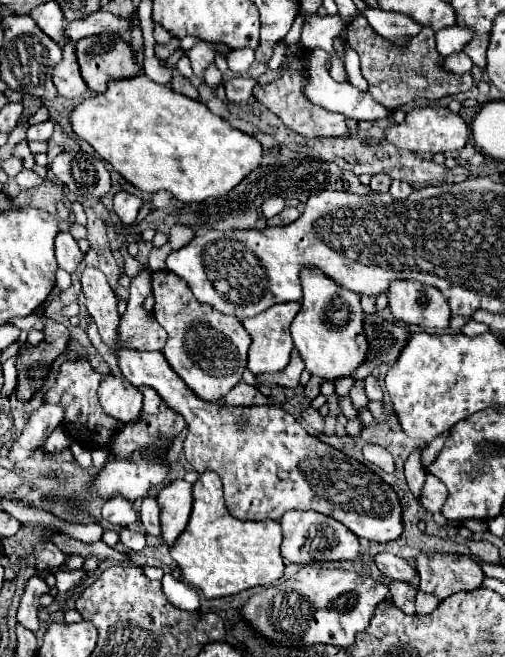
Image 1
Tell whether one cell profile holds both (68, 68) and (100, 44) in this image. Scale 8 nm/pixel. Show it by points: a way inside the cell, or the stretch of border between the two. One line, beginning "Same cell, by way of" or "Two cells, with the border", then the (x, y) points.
Two cells, with the border (75, 43), (77, 61), (79, 62), (81, 75), (83, 76), (85, 83), (87, 84), (88, 90)

